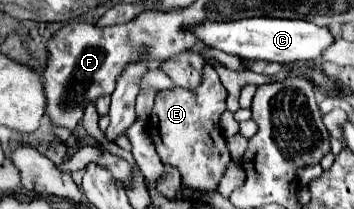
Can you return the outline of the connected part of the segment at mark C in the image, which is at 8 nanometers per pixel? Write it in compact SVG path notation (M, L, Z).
M254 17L240 21L206 21L194 27L200 43L208 47L216 47L224 53L242 57L242 59L264 59L278 63L294 63L294 61L320 61L324 49L334 43L334 35L328 27L318 27L314 23L306 23L304 19L272 19L272 17Z

